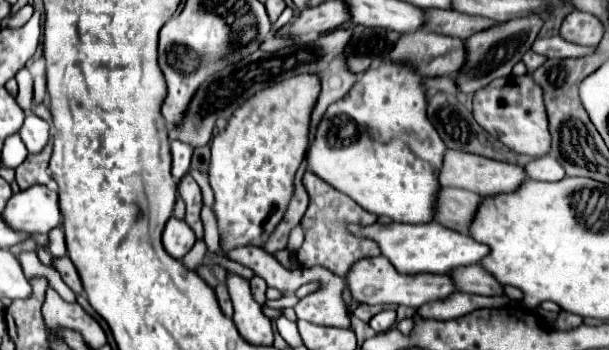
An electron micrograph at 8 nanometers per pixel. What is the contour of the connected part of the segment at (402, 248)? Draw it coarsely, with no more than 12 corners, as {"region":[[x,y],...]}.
{"region":[[434,224],[350,226],[406,274],[448,274],[490,254]]}

